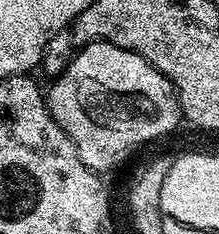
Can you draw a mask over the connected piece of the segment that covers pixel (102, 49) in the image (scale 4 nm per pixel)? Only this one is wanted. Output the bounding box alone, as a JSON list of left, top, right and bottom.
[47,40,179,174]

